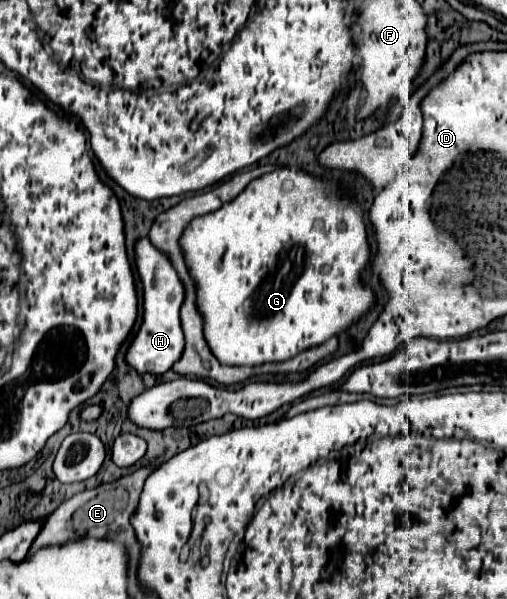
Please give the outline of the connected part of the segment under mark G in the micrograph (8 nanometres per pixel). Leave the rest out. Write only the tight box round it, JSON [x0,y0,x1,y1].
[181,167,375,365]

